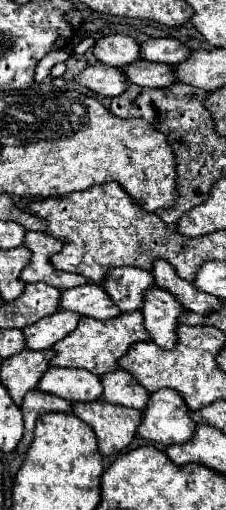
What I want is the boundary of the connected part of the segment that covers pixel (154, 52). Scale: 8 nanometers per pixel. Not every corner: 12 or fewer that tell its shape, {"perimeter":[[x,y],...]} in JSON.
{"perimeter":[[146,39],[140,57],[176,65],[190,57],[190,49],[176,39]]}

